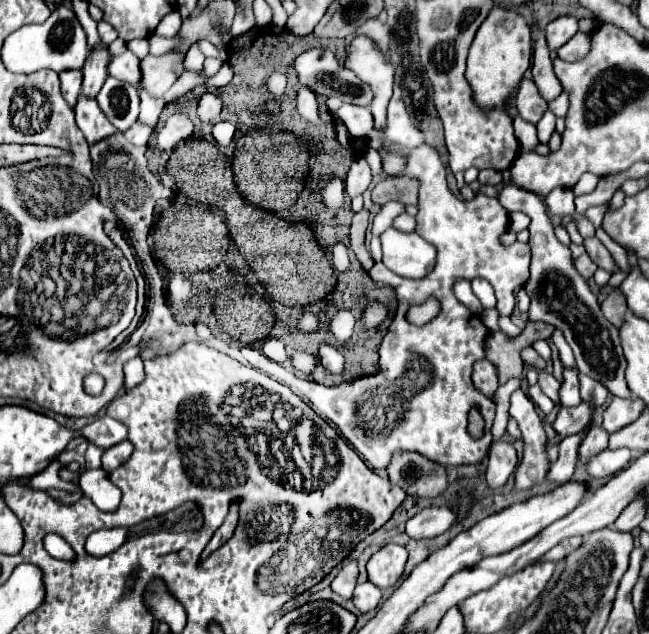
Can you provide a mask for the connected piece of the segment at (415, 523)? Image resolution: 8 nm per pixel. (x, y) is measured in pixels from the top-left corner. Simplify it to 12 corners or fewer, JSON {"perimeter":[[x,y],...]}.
{"perimeter":[[423,508],[407,536],[435,538],[455,520],[451,508]]}

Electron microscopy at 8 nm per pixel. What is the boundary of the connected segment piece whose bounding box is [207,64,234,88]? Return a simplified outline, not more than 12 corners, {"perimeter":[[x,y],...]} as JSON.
{"perimeter":[[223,64],[207,84],[220,88],[229,84],[234,76],[230,64]]}

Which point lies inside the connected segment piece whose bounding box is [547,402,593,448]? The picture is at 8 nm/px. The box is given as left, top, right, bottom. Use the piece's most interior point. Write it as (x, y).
(570, 421)

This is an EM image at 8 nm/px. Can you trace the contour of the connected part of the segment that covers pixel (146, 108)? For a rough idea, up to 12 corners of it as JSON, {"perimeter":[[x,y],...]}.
{"perimeter":[[141,90],[141,122],[155,126],[163,98],[153,98]]}

